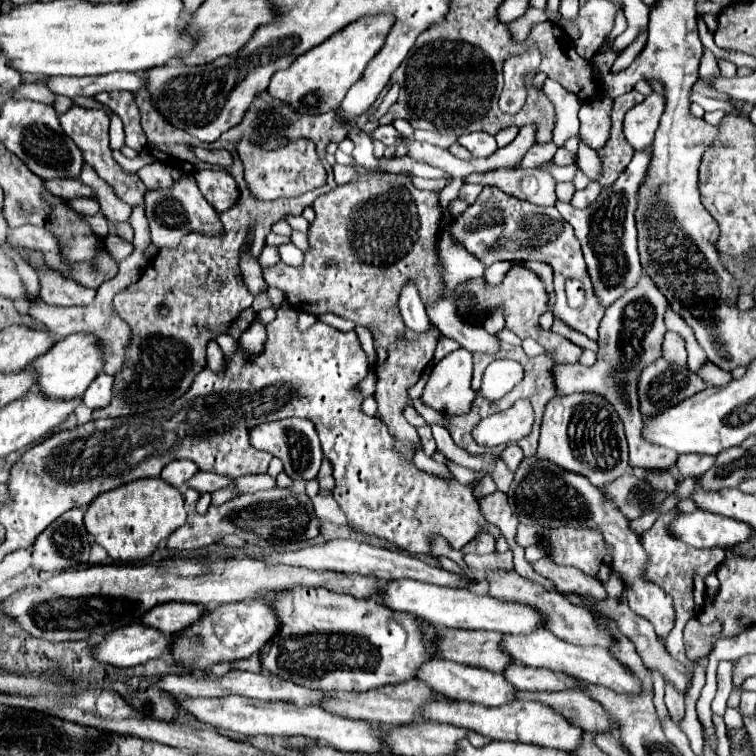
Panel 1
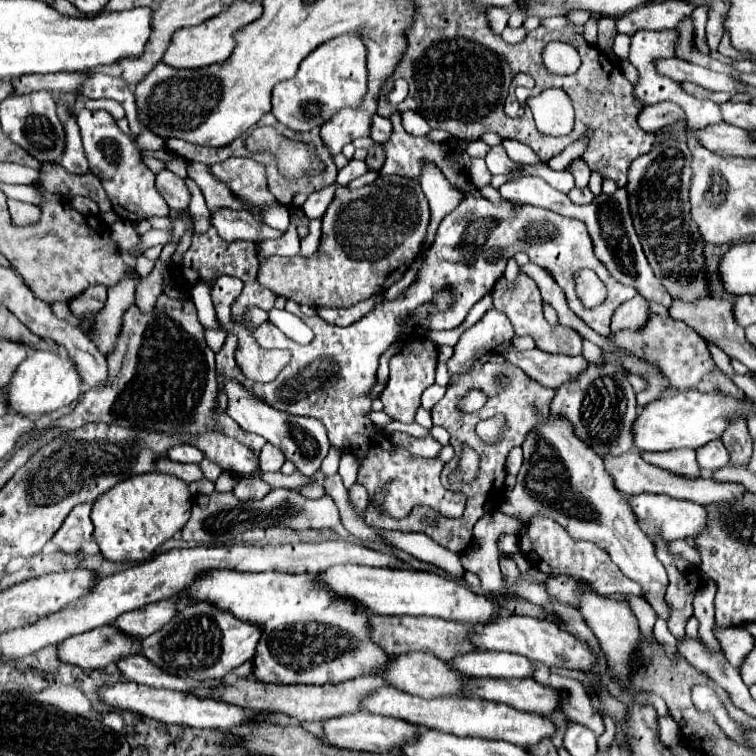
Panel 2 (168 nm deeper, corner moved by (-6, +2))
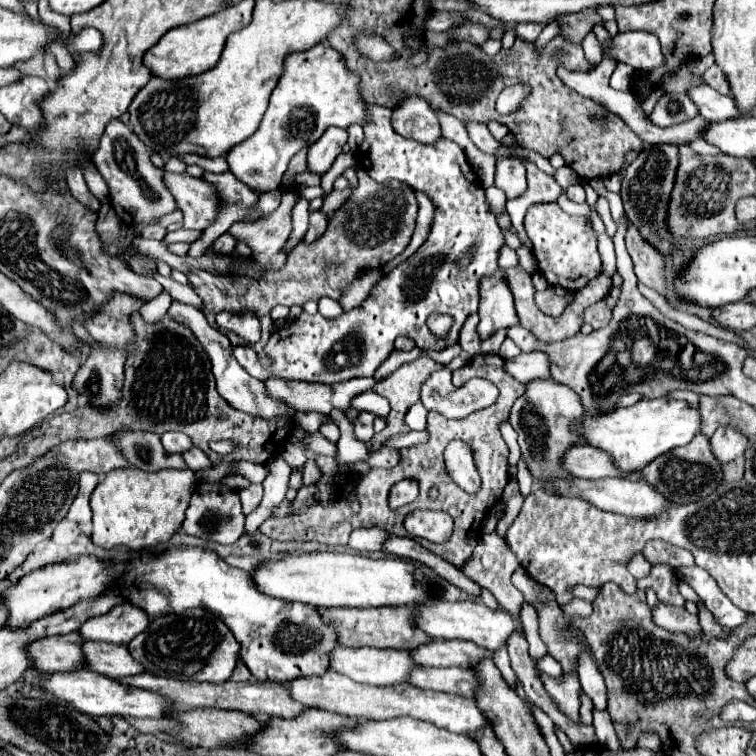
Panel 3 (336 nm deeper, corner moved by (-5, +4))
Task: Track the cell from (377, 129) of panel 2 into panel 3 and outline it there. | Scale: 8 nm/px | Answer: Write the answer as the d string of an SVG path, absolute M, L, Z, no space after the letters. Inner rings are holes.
M321 42L305 52L291 52L285 56L283 74L271 94L259 130L227 154L229 170L249 188L259 192L275 190L283 180L289 160L305 146L317 142L329 126L347 128L363 120L365 102L359 96L357 76L347 70L341 54L329 42Z

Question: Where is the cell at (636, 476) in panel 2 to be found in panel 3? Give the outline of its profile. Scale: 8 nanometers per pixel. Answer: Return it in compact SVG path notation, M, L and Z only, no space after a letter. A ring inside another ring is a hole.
M571 444L565 452L561 466L575 478L641 478L639 474L617 474L613 470L613 462L609 462L609 454L601 454L601 450L593 450L589 444Z

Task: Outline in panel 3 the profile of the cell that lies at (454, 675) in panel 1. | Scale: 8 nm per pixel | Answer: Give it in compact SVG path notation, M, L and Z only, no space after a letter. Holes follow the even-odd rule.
M337 646L333 654L329 654L329 670L347 676L353 682L389 686L407 682L413 660L407 650Z

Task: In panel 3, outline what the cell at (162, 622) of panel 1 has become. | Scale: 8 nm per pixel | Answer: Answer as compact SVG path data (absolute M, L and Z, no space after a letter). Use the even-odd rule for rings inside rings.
M117 604L107 614L89 618L77 632L83 640L129 644L149 626L149 616L133 604Z

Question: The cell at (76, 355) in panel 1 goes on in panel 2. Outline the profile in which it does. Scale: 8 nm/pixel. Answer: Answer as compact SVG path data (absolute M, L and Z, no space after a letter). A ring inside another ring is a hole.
M34 350L12 376L8 386L8 406L26 416L40 416L44 412L58 410L72 404L82 394L82 378L76 370L74 360L64 352L52 350Z

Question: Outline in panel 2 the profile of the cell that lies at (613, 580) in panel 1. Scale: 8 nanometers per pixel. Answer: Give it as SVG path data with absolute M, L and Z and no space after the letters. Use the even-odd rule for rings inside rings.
M628 596L630 608L638 620L640 631L652 642L651 634L656 622L656 613L652 607L640 596Z

